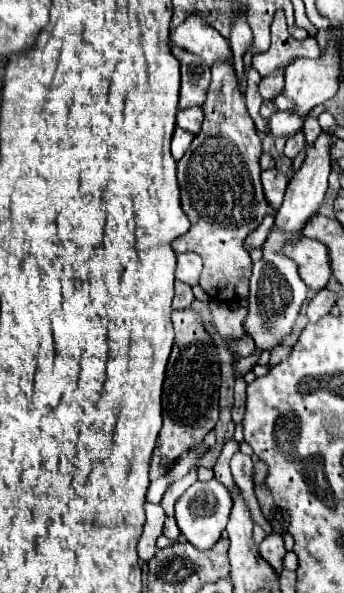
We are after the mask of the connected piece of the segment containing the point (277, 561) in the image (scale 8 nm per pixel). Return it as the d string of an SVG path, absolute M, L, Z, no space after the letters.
M271 533L269 537L263 539L263 543L259 545L259 553L261 557L265 557L267 563L271 563L273 571L277 571L277 575L283 571L283 555L287 553L283 547L283 539L275 533Z

